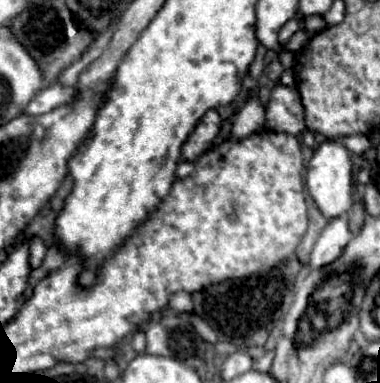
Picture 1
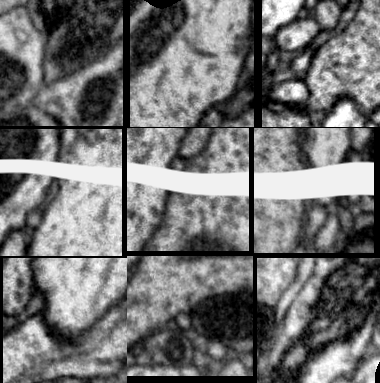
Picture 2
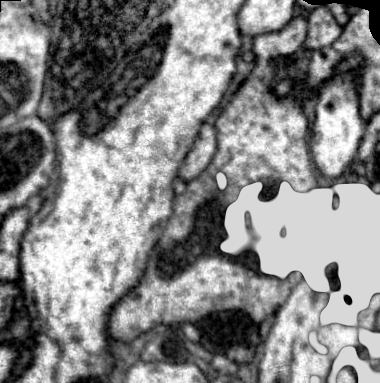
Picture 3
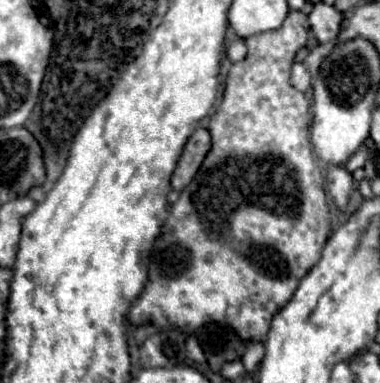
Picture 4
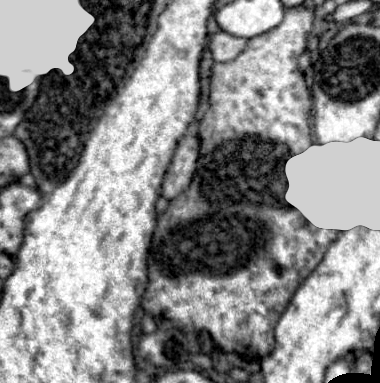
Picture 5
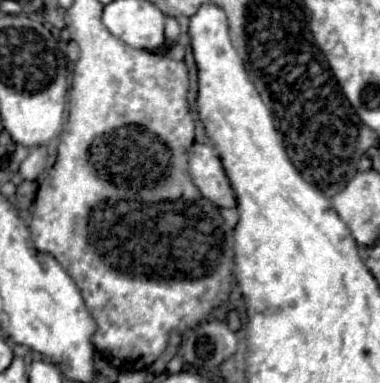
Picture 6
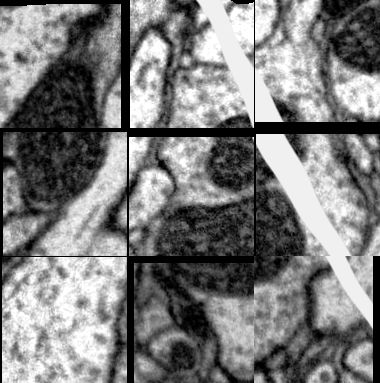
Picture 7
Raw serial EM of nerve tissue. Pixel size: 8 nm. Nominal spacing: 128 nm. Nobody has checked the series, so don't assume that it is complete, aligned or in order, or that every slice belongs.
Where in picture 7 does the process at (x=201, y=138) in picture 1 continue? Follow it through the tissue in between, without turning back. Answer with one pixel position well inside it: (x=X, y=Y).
(x=151, y=193)

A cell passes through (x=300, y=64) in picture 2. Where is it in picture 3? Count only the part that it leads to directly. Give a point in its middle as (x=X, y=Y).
(x=324, y=31)

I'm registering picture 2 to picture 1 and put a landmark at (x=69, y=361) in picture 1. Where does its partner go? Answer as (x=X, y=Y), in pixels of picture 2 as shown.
(x=71, y=374)

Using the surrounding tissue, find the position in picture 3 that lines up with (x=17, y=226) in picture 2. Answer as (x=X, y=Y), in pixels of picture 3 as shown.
(x=23, y=215)

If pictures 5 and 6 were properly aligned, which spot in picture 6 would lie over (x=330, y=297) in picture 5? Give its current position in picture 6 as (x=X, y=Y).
(x=49, y=297)

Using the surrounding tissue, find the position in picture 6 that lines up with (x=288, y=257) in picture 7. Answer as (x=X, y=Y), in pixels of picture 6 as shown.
(x=78, y=253)

